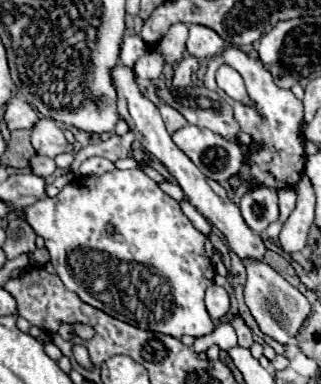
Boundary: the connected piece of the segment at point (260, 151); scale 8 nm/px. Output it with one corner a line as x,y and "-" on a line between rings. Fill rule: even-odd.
229,45
223,49
221,55
215,55
209,59
207,71
203,75
203,85
215,93
219,93
231,107
233,117
239,123
243,133
249,133
253,143
257,145
253,151
247,153
247,165
251,169
251,183
255,187
269,187
269,189
287,189
295,187
303,175
305,169
305,139
301,135
303,125
303,101
293,95
291,89
283,89
273,81
271,71
261,63
259,57
247,55
235,45
-
221,63
231,65
235,71
241,71
241,77
245,81
247,95
251,99
251,105
245,105
241,101
231,99
225,91
221,91
215,83
215,71

